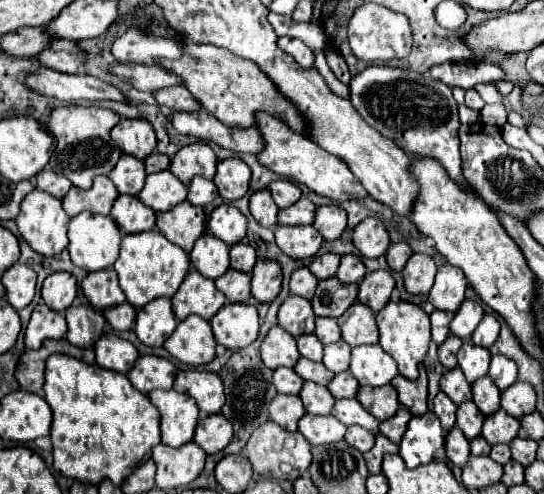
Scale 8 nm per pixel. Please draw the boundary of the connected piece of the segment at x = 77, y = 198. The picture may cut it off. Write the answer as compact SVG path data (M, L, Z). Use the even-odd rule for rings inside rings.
M98 176L98 178L94 178L92 188L88 188L88 190L70 188L70 192L62 198L62 202L64 202L64 210L68 216L76 216L84 210L108 216L116 198L118 198L118 190L110 182L110 178Z

